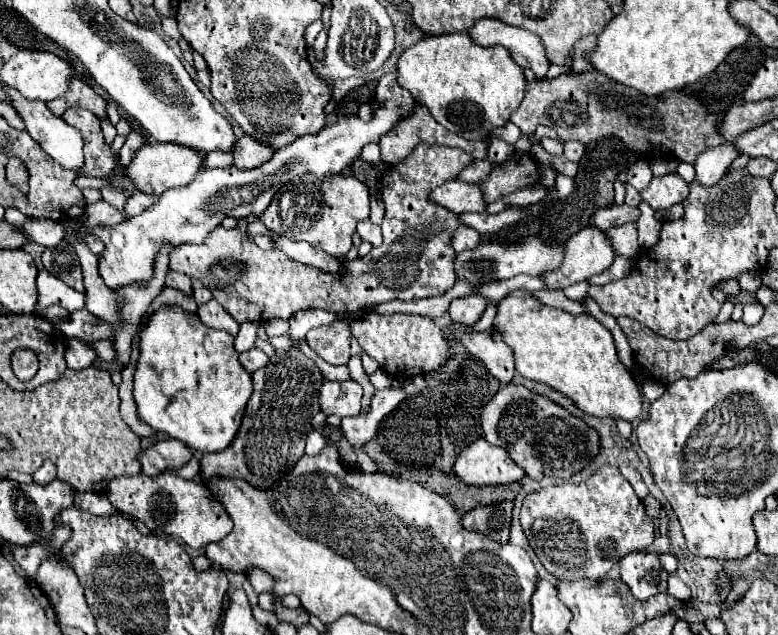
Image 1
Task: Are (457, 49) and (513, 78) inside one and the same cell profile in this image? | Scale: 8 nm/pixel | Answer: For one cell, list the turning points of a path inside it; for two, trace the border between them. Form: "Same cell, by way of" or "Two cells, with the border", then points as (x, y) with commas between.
Same cell, by way of (460, 57)

